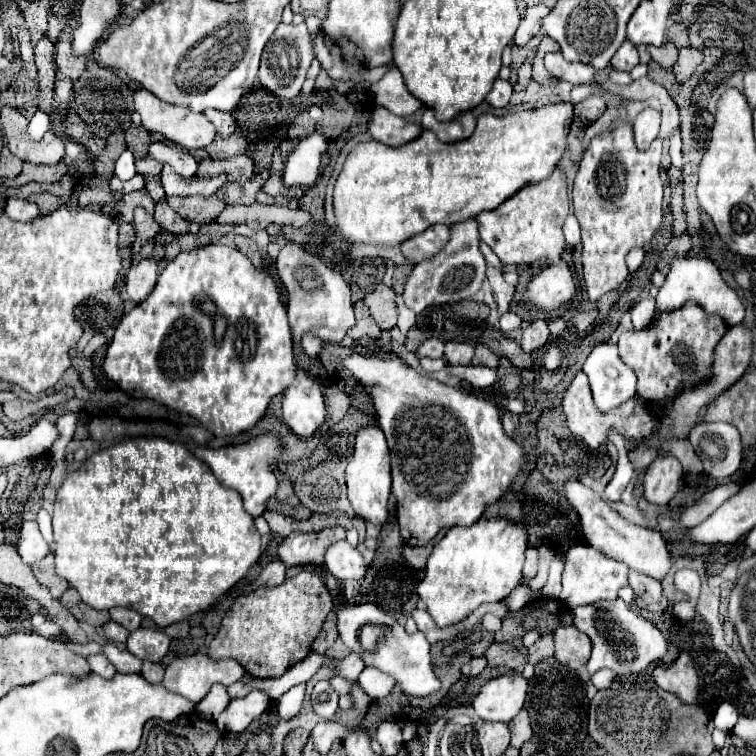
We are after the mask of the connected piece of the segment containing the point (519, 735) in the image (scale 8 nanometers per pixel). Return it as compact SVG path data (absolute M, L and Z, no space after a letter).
M521 710L511 722L509 722L509 730L511 730L511 746L521 748L523 742L527 742L531 738L531 724L529 724L529 716L527 710Z

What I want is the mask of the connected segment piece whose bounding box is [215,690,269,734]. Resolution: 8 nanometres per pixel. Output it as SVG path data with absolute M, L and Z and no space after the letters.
M253 690L243 698L233 698L231 704L219 714L215 726L219 732L227 730L227 732L243 732L257 716L261 716L265 712L265 708L269 706L269 698L259 692Z

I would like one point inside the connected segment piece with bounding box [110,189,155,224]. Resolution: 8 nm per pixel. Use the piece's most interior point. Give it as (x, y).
(123, 210)

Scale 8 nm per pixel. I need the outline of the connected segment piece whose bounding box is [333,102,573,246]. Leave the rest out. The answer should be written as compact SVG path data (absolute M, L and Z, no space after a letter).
M559 102L545 104L541 110L525 110L505 116L481 114L473 136L455 144L443 144L431 130L423 130L417 140L397 148L379 142L361 142L349 152L335 184L333 206L337 222L341 222L337 228L341 230L341 236L355 246L367 242L395 246L433 224L455 226L475 218L483 210L495 210L523 186L537 184L553 174L565 154L571 120L573 104Z

